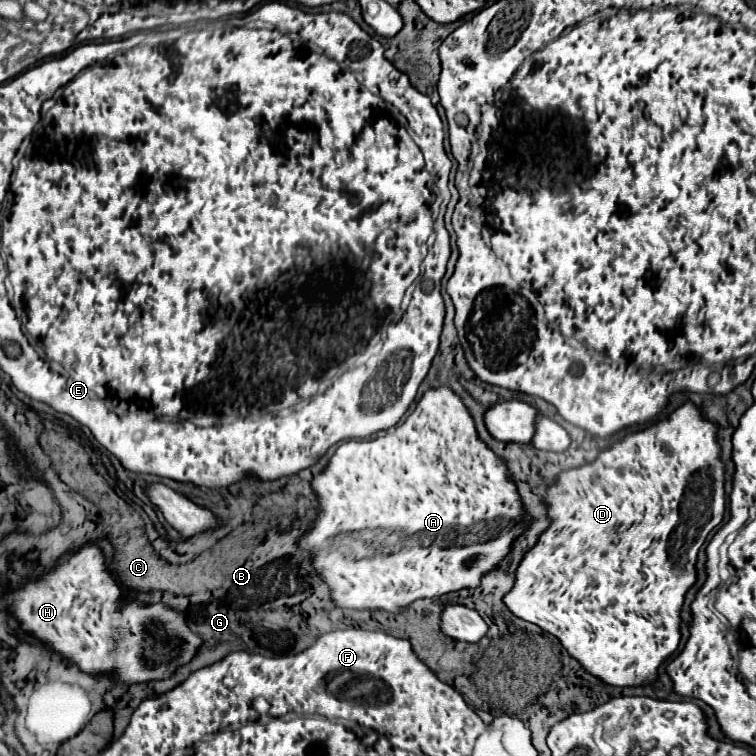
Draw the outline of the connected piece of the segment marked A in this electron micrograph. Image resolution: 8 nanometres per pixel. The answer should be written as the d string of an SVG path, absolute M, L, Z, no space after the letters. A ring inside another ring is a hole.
M447 385L426 391L404 425L382 433L382 437L374 441L342 443L324 473L314 475L312 487L322 511L314 527L300 539L300 547L314 553L316 573L320 573L332 589L332 599L338 607L398 613L416 599L478 587L482 575L496 567L510 551L512 541L532 525L514 481L506 475L504 461L478 439L470 413ZM374 529L384 535L380 535L380 539L356 539L358 533ZM358 583L370 587L356 589L354 585Z

